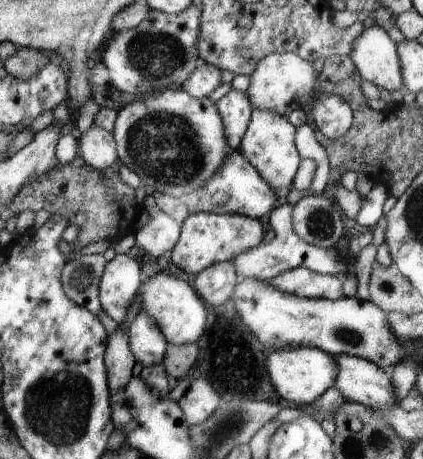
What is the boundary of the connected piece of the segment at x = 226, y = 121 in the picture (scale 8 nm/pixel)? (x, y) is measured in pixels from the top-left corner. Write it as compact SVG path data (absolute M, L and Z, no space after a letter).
M232 89L216 102L223 116L224 133L228 146L237 151L254 111L246 92Z

